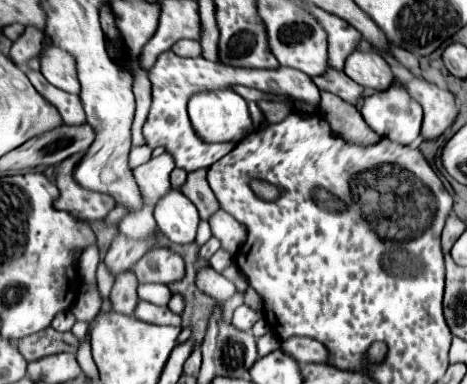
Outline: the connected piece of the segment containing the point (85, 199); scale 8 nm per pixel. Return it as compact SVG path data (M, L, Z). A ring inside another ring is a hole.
M75 154L73 158L67 158L55 168L57 188L61 192L59 200L55 202L55 208L73 214L81 222L103 220L113 208L113 198L101 198L101 194L89 194L89 190L81 190L81 186L73 182L71 172L79 162L79 158L81 156Z

